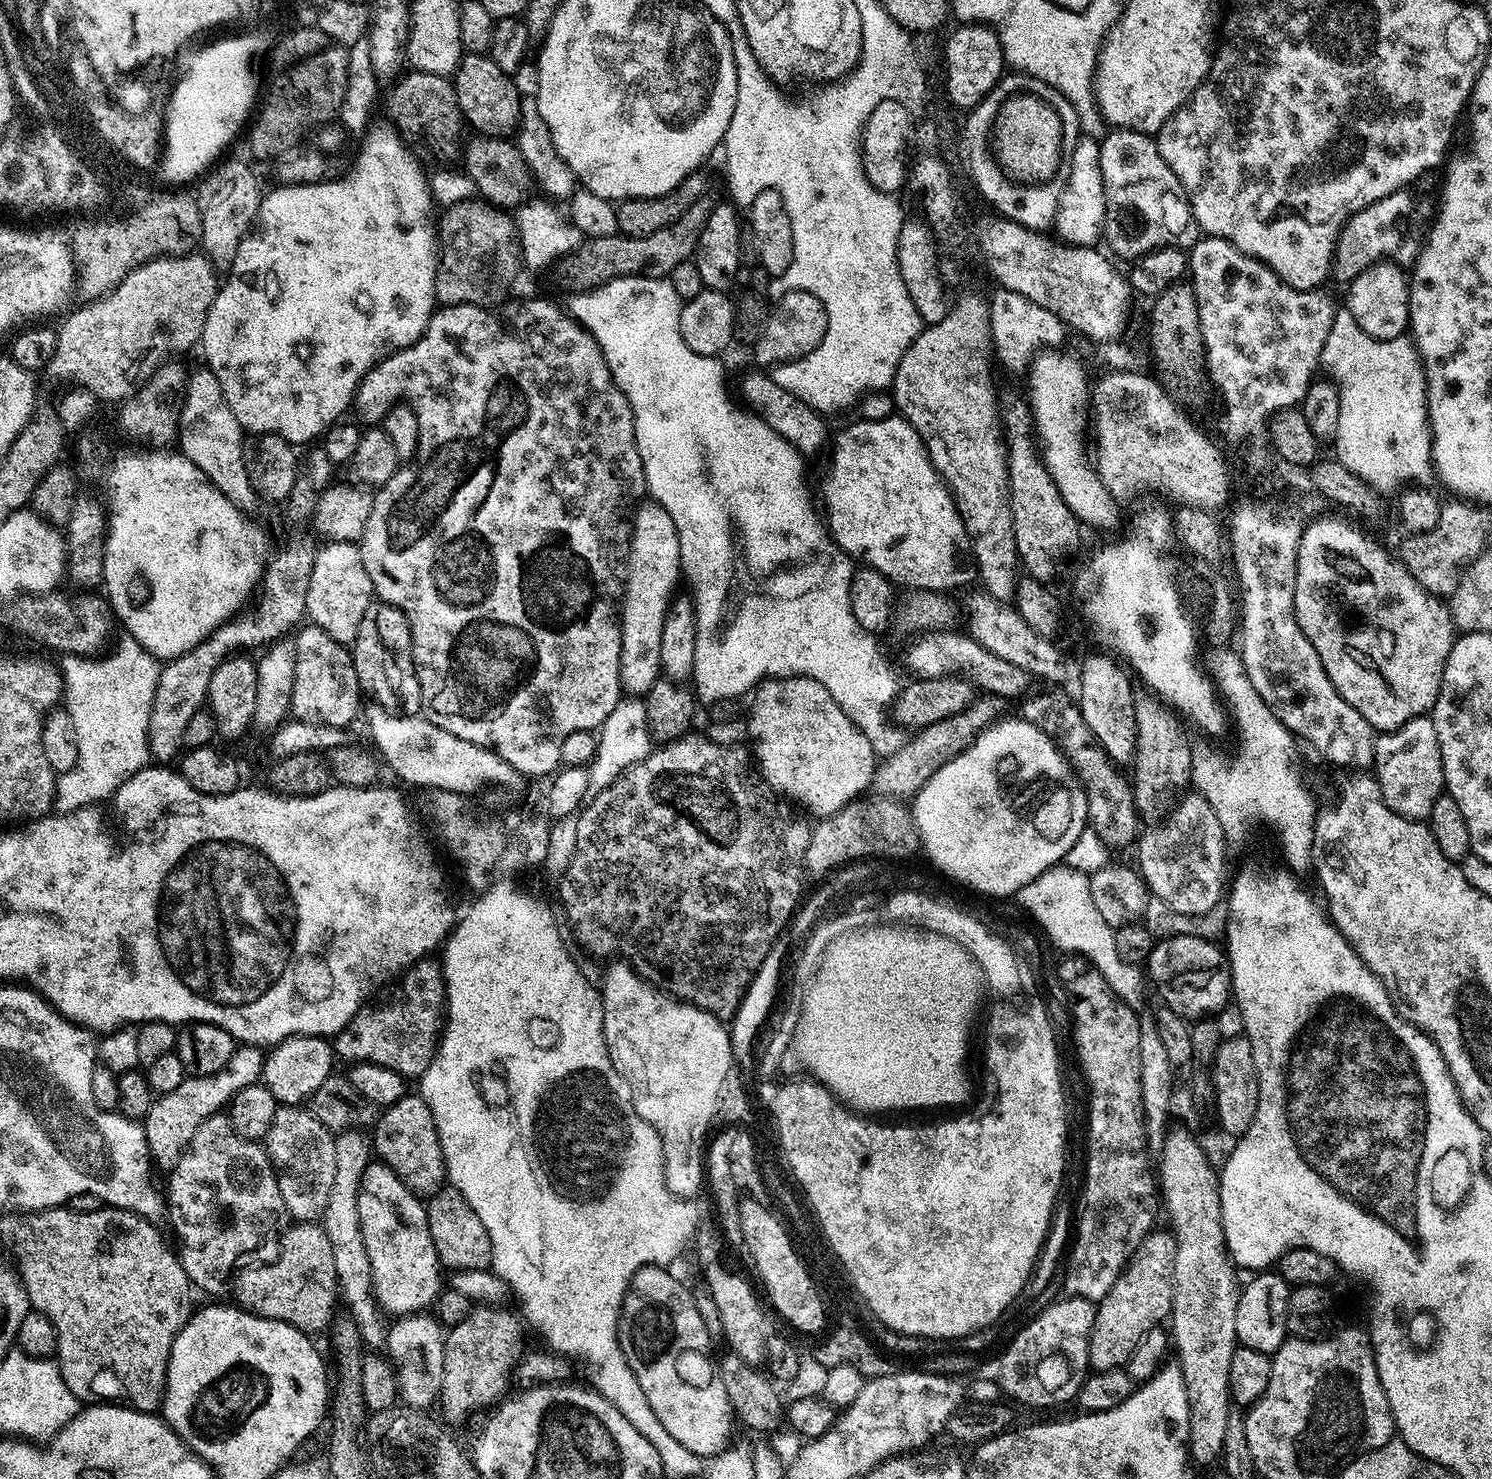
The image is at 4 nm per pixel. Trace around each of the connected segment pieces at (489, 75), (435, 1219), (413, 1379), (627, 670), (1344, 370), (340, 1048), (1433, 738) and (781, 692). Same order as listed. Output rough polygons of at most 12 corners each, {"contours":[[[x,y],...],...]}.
{"contours":[[[488,54],[454,73],[467,127],[508,138],[520,122],[521,89]],[[457,1188],[427,1197],[436,1259],[488,1268],[490,1234]],[[409,1312],[388,1326],[399,1399],[440,1399],[446,1332],[435,1315]],[[661,504],[635,509],[626,545],[620,687],[661,679],[662,626],[681,577]],[[1340,310],[1319,363],[1340,463],[1381,494],[1434,472],[1424,363]],[[399,981],[365,1003],[334,1040],[337,1057],[424,1075],[446,993]],[[1431,715],[1376,736],[1390,810],[1427,821],[1446,788]],[[761,680],[746,716],[765,784],[823,818],[878,757],[826,686]]]}

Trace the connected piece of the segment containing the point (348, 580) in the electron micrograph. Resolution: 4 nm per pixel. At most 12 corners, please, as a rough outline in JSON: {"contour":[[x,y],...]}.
{"contour":[[355,543],[316,549],[307,619],[362,622],[374,602]]}

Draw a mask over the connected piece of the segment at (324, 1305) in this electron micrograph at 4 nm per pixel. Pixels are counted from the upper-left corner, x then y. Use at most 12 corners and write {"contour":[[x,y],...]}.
{"contour":[[296,1222],[280,1257],[235,1273],[245,1312],[315,1334],[337,1311],[334,1250]]}

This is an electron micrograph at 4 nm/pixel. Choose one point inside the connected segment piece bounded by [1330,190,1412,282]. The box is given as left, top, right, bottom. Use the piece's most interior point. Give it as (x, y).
(1370, 236)

